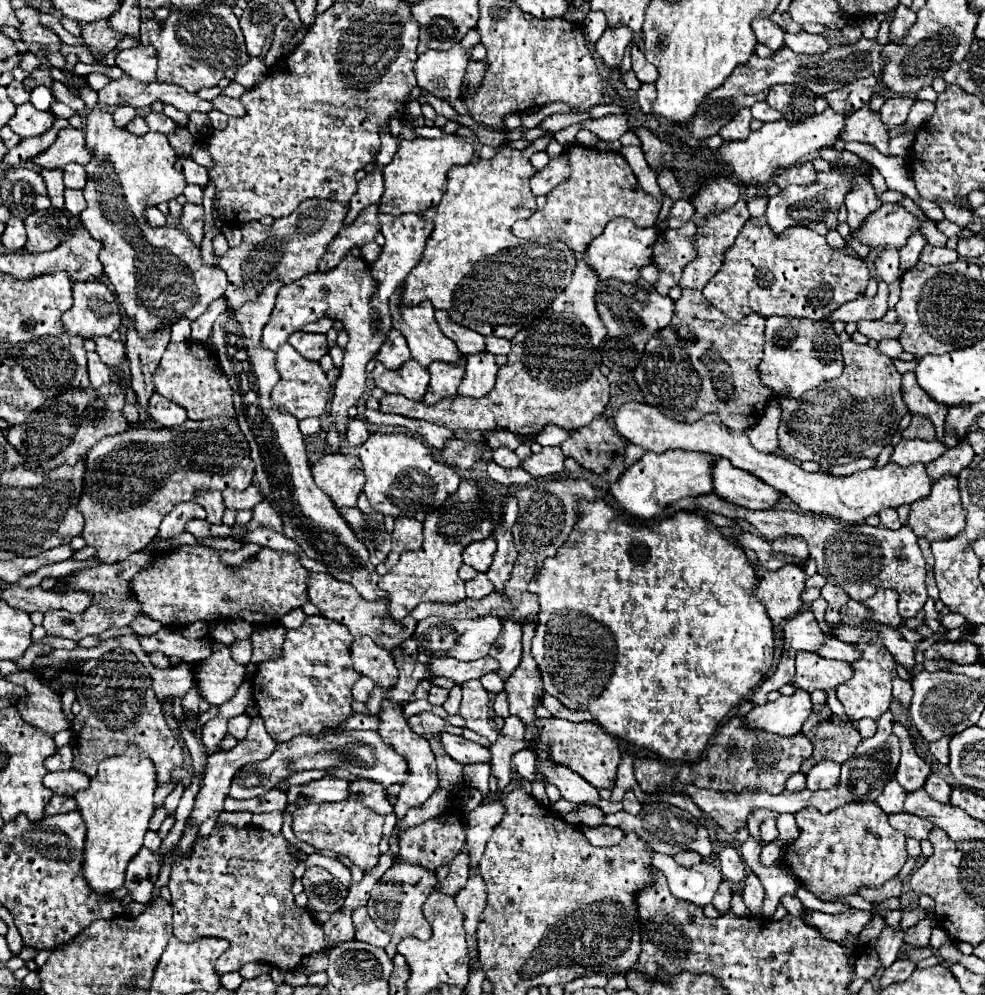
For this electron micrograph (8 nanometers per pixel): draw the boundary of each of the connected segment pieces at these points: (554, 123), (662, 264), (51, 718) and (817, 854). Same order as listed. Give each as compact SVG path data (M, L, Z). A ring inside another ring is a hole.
M569 112L569 114L553 114L549 116L539 128L543 130L551 130L551 132L559 132L561 128L567 128L575 122L583 122L583 120L589 120L589 112Z
M687 222L679 230L665 230L657 236L653 244L653 264L659 268L659 282L655 290L667 296L669 288L679 284L679 276L683 266L695 258L693 240L695 240L696 224Z
M17 670L5 676L5 680L13 684L21 684L27 690L25 698L19 698L17 710L21 712L21 718L45 732L57 734L61 730L69 730L69 722L65 720L61 712L61 696L55 696L53 692L47 692L39 680L35 680L33 672Z
M849 802L829 814L803 808L795 814L799 838L785 850L785 866L821 900L857 894L861 886L881 886L897 876L907 860L905 834L891 828L875 802Z

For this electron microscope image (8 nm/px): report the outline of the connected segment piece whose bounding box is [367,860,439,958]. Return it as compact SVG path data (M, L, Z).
M399 860L399 864L391 866L381 876L381 880L375 884L375 888L371 890L371 898L367 902L367 912L375 920L375 924L391 936L391 942L385 948L391 958L395 956L397 944L405 936L415 936L419 940L431 938L431 924L425 920L425 916L421 912L421 906L425 904L427 896L431 894L431 890L435 890L437 884L439 884L439 880L437 880L435 872L423 868L421 864Z

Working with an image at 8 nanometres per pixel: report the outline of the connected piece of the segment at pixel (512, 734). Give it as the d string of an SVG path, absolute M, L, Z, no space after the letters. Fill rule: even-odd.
M515 716L505 718L505 726L499 734L499 740L489 744L489 750L493 754L491 760L491 772L497 778L499 792L505 792L507 784L511 782L511 758L515 752L523 750L523 722Z

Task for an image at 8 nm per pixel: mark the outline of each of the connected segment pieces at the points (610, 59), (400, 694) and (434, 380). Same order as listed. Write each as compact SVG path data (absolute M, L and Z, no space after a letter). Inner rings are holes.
M627 26L607 28L603 32L603 36L595 42L595 52L597 52L597 56L601 56L605 66L613 70L613 68L619 68L623 52L625 52L627 44L631 44L631 40L633 40L633 32Z
M395 648L393 652L393 658L395 658L395 666L399 670L399 678L397 678L397 686L391 688L391 700L395 704L403 704L409 700L409 696L415 692L417 684L423 682L423 680L431 680L431 672L429 672L429 666L427 664L421 664L421 662L413 662L411 658L405 658L405 656L399 656L399 648Z
M461 360L457 366L447 362L433 362L429 366L429 374L431 374L431 382L427 390L427 400L423 402L437 404L439 400L457 394L457 388L465 376L465 360Z

